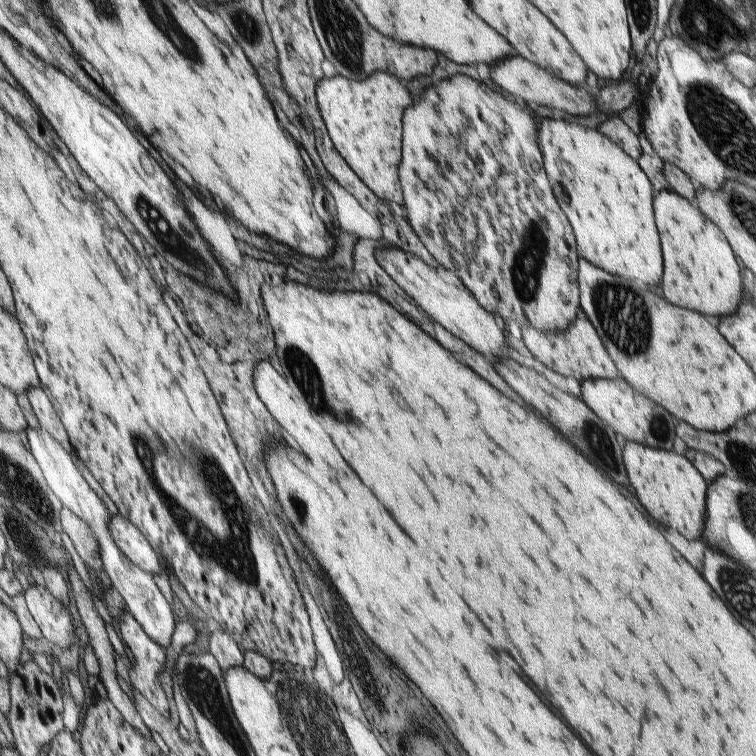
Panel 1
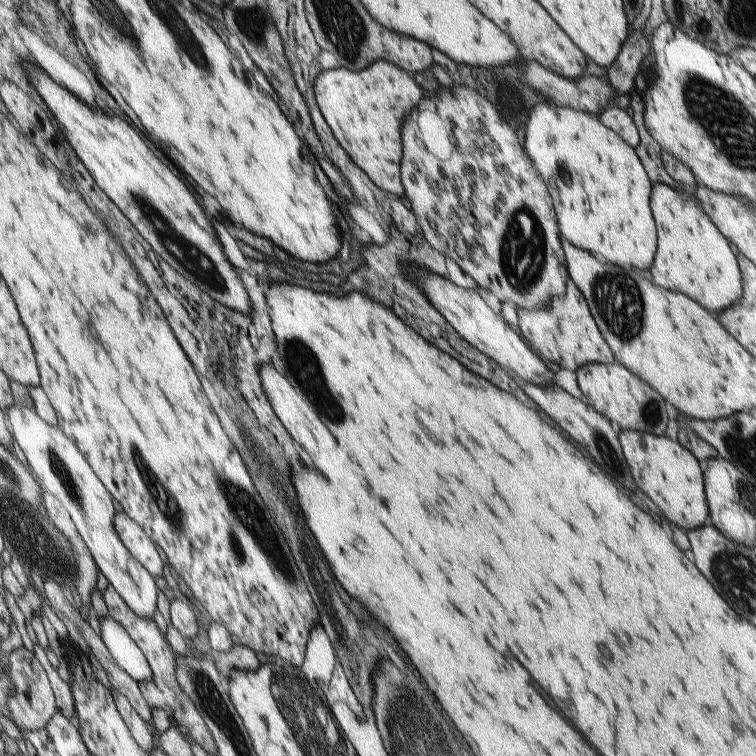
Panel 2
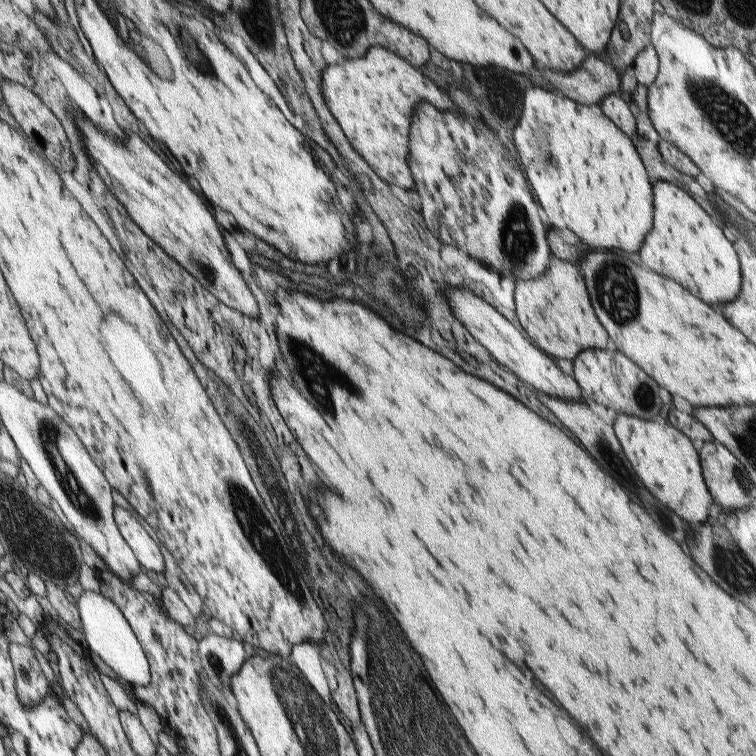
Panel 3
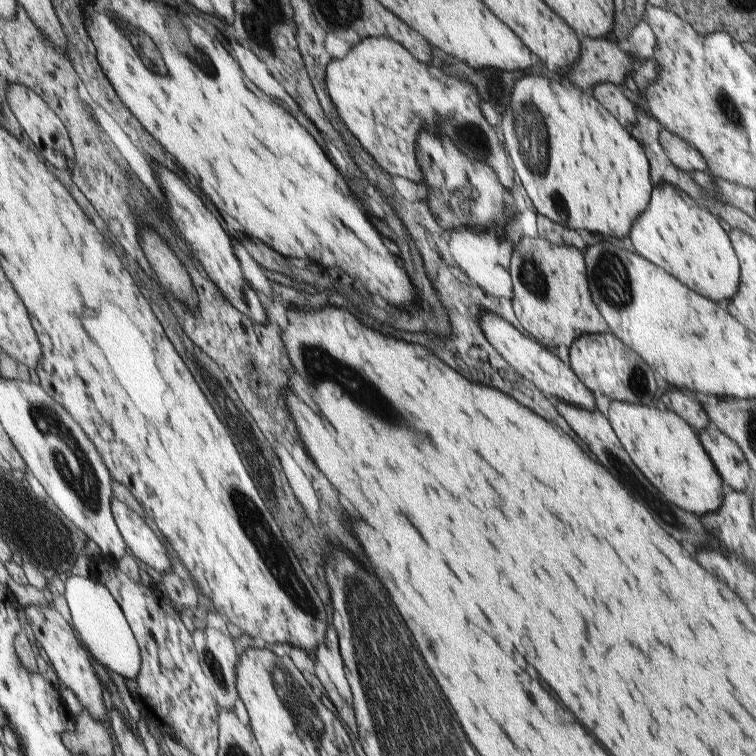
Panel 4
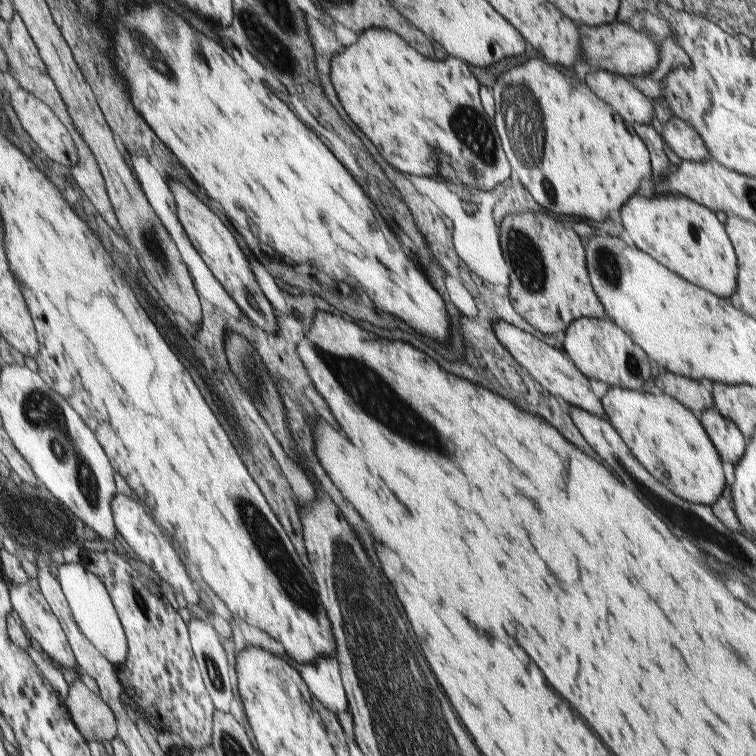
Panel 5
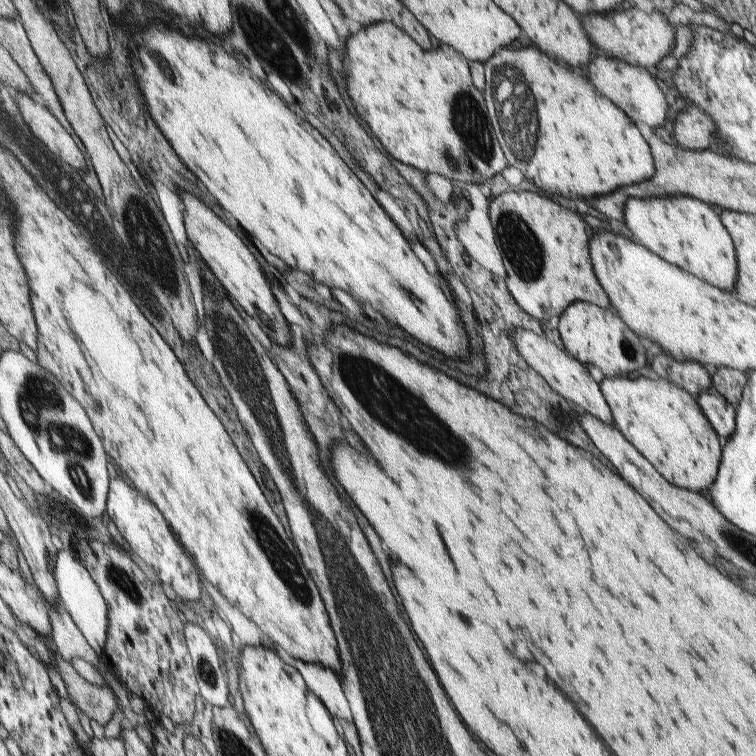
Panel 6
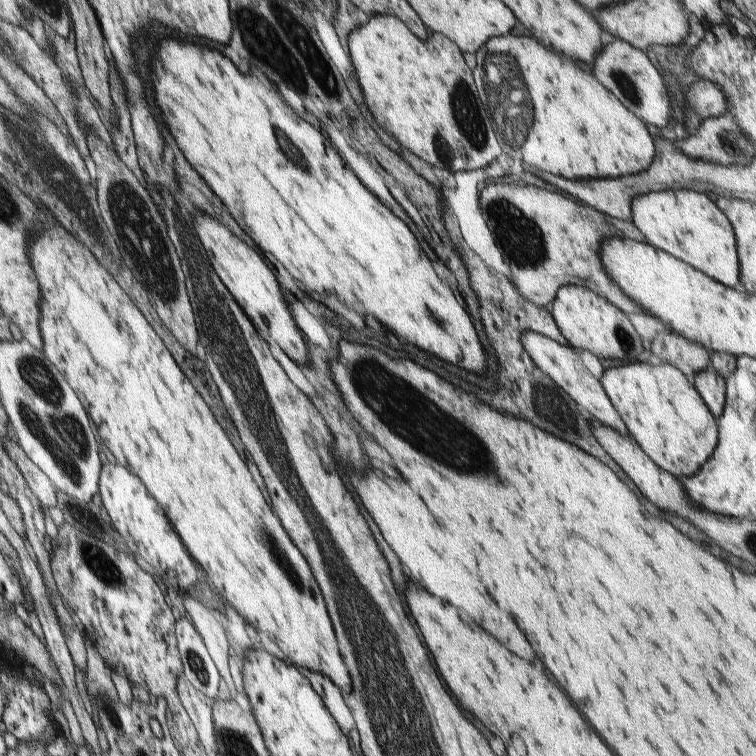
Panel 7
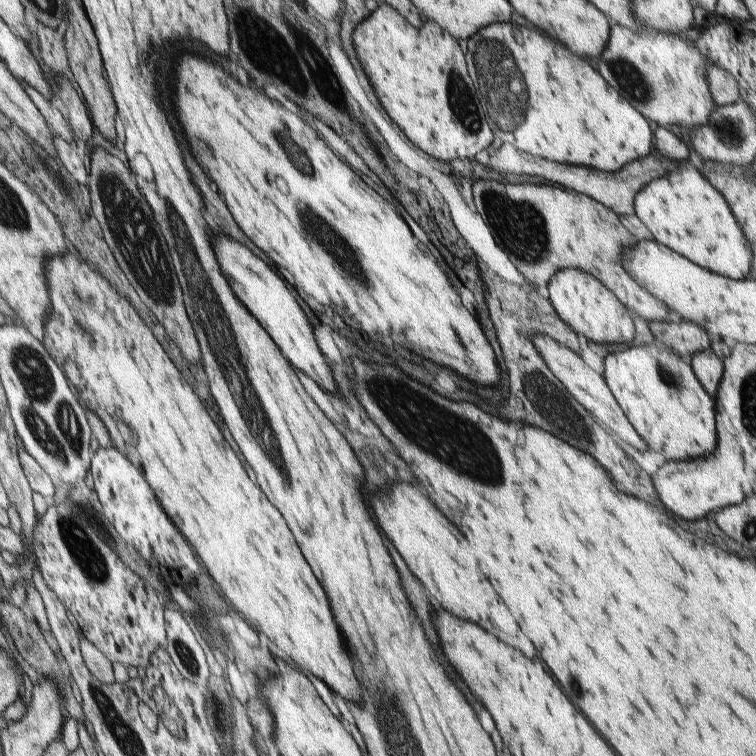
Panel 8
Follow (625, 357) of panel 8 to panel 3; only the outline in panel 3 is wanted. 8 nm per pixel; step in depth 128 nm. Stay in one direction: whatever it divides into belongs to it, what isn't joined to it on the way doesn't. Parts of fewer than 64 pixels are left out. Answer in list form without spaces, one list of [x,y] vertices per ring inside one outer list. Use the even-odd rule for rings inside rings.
[[[620,412],[616,414],[613,430],[635,475],[652,496],[688,525],[697,527],[706,523],[715,501],[704,480],[698,446],[670,422],[661,419],[643,420]]]

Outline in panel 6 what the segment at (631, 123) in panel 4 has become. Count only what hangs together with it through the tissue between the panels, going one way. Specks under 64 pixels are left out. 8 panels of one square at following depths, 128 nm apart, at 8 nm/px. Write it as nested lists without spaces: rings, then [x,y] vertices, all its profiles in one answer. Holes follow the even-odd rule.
[[[599,53],[594,55],[588,65],[588,78],[598,88],[598,92],[609,97],[634,121],[645,122],[648,126],[655,128],[666,120],[666,98],[648,70]]]

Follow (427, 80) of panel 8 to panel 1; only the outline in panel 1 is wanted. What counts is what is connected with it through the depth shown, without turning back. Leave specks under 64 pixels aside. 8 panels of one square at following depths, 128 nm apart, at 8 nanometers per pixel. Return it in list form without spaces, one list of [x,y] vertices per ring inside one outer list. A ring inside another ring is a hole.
[[[374,72],[367,80],[348,80],[337,75],[323,77],[315,87],[315,98],[328,135],[336,150],[352,171],[366,184],[366,191],[378,199],[387,200],[395,209],[403,204],[403,191],[399,180],[398,166],[401,162],[402,118],[404,110],[412,104],[408,90],[390,72]]]

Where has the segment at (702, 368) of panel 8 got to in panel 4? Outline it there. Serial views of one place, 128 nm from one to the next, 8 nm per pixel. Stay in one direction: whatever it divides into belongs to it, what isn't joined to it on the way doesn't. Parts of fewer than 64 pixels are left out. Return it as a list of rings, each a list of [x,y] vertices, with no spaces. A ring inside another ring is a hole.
[[[712,422],[698,435],[724,486],[736,492],[748,491],[753,473],[740,447]]]

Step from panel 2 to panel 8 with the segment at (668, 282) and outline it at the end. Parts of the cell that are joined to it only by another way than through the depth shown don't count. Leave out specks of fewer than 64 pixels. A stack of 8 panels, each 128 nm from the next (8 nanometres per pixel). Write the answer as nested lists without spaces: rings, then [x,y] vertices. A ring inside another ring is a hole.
[[[681,164],[667,173],[665,177],[659,178],[647,184],[637,192],[634,203],[634,213],[644,223],[644,226],[652,232],[656,241],[673,249],[700,265],[702,268],[710,269],[710,272],[718,273],[720,276],[730,277],[735,281],[741,281],[749,277],[751,268],[751,246],[742,232],[741,226],[734,218],[733,212],[724,197],[714,186],[708,184],[707,178],[702,178],[696,168],[690,164]]]

